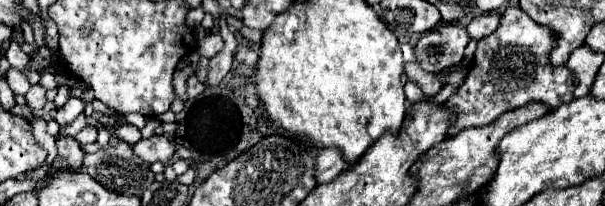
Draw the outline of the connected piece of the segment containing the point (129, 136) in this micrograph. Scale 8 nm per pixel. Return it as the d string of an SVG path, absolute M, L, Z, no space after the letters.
M122 124L116 132L114 130L110 130L110 134L114 136L118 136L118 138L122 138L124 142L128 142L128 144L136 144L140 138L142 138L142 134L140 134L140 130L136 128L136 126L132 126L132 124Z

